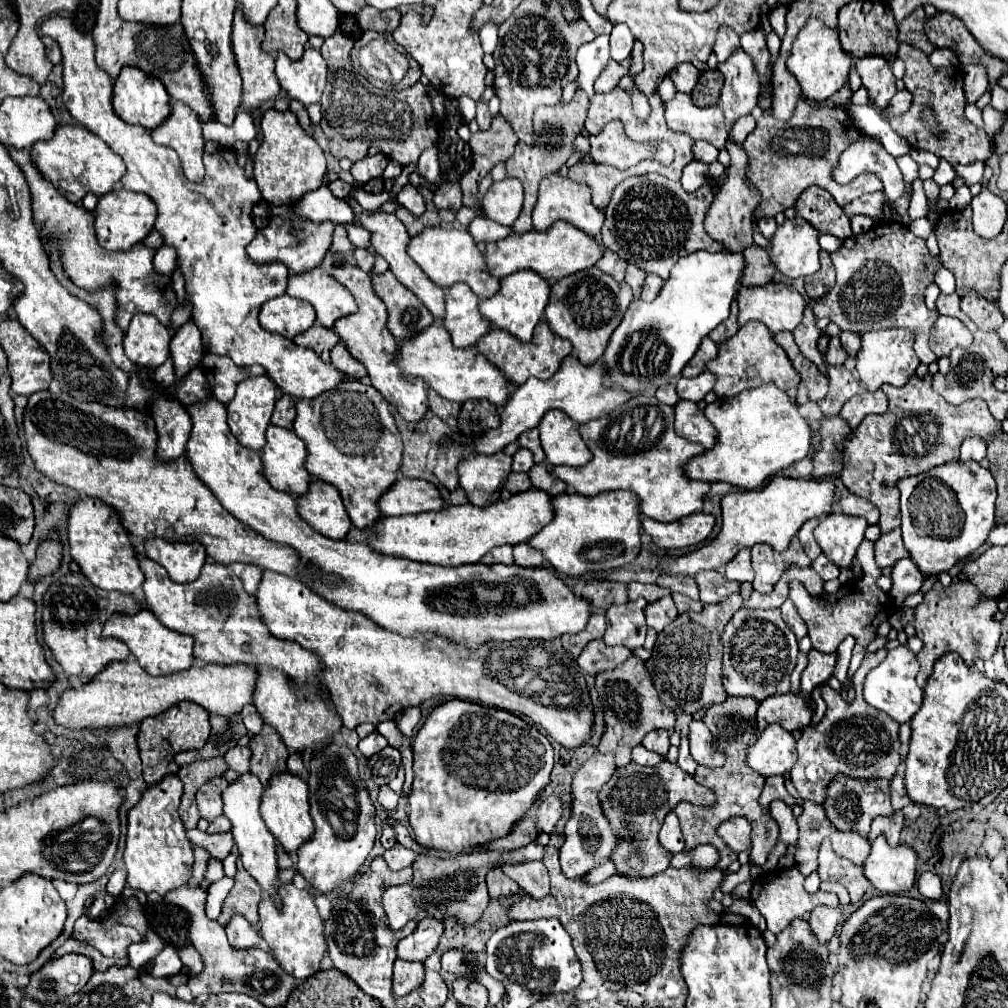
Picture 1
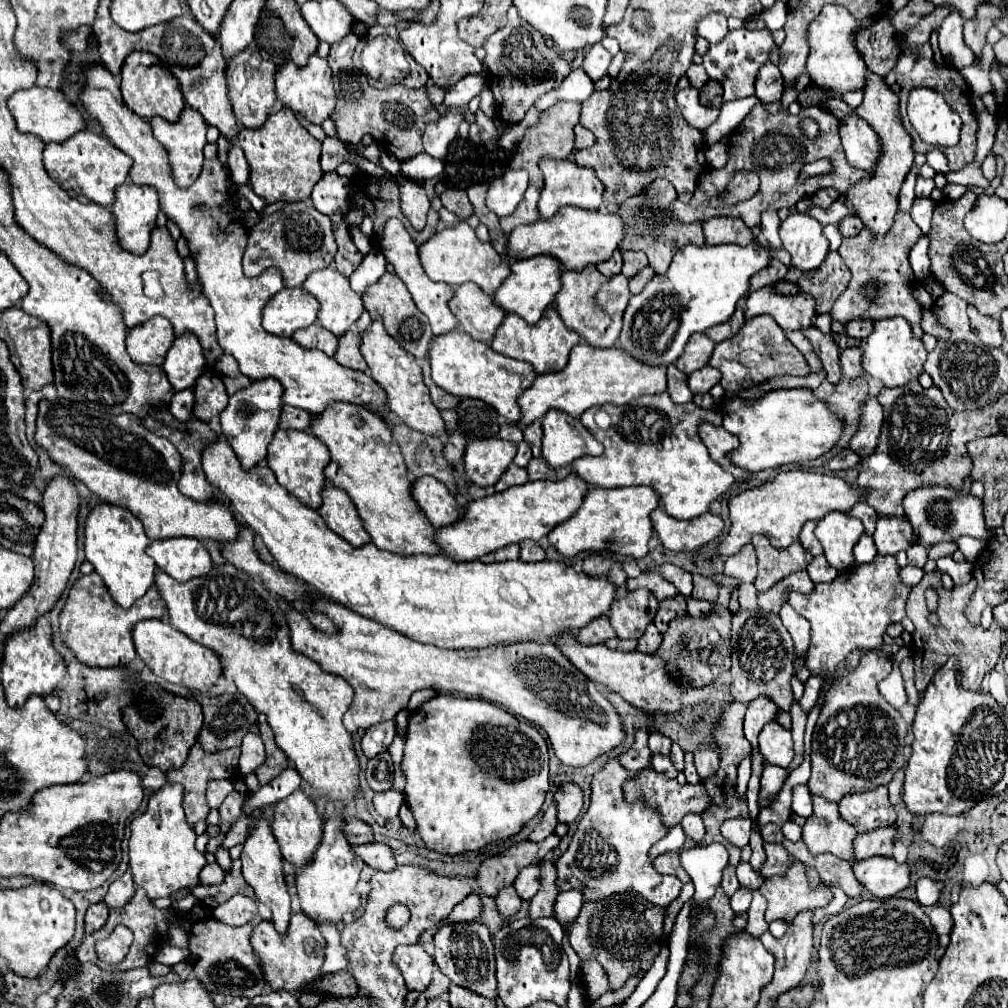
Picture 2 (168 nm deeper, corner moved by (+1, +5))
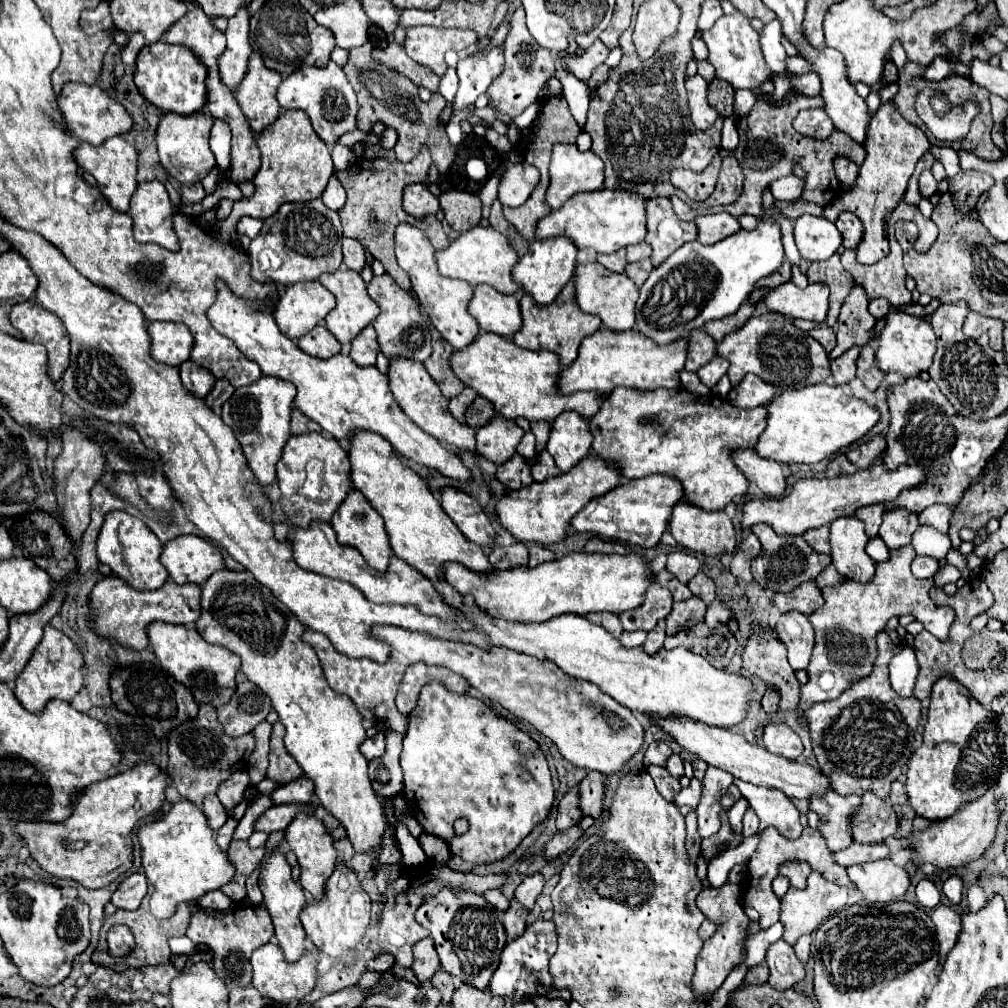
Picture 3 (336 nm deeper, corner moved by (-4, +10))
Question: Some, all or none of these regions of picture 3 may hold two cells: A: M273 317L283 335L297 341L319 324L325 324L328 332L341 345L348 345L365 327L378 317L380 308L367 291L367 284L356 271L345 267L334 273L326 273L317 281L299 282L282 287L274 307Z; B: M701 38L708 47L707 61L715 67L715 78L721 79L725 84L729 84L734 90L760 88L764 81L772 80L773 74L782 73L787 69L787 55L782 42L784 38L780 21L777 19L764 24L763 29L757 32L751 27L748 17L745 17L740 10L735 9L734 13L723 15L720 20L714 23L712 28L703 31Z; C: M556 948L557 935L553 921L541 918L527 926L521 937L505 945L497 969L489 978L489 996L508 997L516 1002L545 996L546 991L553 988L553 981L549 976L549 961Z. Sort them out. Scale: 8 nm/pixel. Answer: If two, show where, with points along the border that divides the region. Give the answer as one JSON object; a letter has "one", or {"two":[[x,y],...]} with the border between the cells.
{"A":{"two":[[319,280],[335,301],[335,305],[324,318],[324,322]]},"B":{"two":[[759,32],[760,52],[764,62],[773,73]]},"C":"one"}

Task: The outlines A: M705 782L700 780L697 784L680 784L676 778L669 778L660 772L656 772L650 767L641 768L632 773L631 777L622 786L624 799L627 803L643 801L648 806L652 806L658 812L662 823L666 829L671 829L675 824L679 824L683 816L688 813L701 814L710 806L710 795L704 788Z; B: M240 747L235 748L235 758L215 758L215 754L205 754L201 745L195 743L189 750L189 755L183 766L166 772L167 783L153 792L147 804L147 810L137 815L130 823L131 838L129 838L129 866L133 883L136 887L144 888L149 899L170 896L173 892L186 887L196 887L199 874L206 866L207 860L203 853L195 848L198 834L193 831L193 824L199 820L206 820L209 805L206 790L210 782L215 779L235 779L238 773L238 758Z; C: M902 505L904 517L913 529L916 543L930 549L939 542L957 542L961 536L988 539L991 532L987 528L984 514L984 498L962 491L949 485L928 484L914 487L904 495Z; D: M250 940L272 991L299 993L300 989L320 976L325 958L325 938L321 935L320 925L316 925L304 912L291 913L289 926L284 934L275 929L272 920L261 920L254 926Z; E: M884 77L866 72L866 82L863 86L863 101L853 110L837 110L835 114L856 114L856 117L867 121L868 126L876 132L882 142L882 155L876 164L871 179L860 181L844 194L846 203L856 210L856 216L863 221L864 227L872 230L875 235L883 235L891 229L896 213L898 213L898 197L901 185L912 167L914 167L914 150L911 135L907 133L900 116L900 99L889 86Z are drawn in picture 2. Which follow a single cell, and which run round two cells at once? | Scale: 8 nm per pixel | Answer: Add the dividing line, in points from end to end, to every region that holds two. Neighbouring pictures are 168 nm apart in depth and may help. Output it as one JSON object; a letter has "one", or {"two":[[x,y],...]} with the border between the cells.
{"A":"one","B":{"two":[[168,782],[179,782],[183,786],[181,806],[186,820],[192,825]]},"C":"one","D":"one","E":"one"}

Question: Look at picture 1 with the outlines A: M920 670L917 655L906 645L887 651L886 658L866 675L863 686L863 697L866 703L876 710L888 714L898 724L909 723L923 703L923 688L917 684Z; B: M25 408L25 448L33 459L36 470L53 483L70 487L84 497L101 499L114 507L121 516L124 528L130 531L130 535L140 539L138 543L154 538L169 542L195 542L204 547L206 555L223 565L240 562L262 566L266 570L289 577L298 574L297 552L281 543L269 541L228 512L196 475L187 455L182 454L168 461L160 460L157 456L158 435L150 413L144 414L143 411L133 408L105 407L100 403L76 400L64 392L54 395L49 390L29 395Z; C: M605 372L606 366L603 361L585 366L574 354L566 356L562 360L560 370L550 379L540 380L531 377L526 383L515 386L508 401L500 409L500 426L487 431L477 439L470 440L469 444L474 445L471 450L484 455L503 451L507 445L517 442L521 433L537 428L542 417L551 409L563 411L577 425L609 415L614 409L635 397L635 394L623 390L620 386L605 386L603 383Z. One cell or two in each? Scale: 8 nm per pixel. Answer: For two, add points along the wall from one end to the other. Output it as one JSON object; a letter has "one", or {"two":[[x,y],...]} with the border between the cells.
{"A":"one","B":"one","C":"one"}

